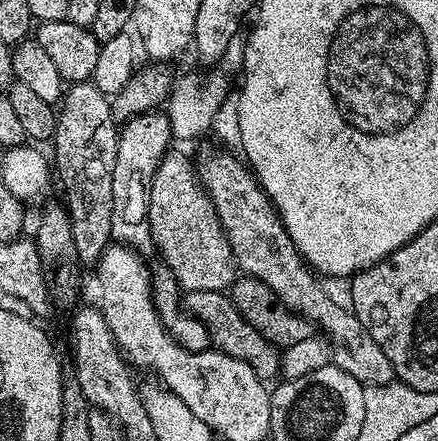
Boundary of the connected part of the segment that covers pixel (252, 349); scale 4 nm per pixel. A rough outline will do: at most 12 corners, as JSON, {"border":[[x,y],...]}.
{"border":[[191,291],[187,310],[216,350],[281,375],[281,351],[235,309],[225,291]]}

